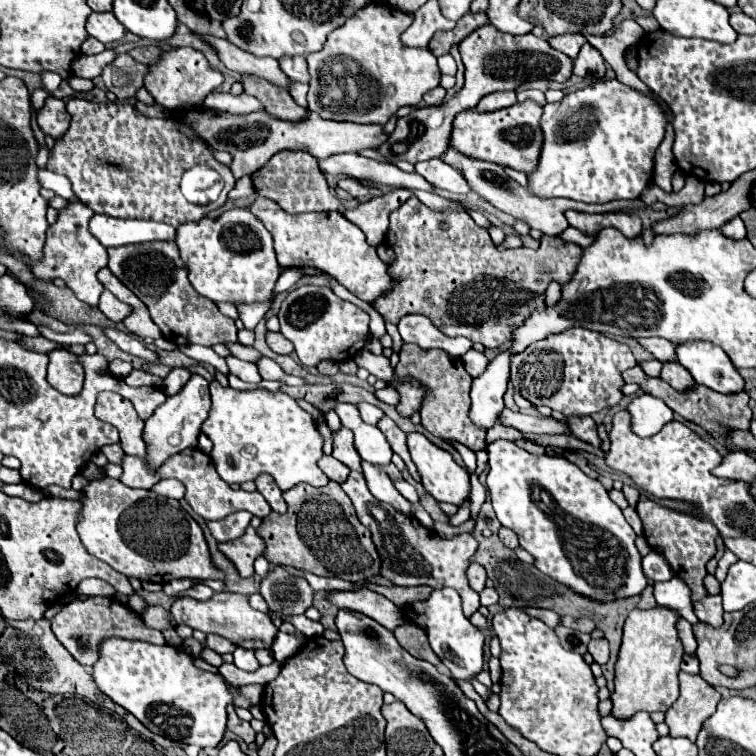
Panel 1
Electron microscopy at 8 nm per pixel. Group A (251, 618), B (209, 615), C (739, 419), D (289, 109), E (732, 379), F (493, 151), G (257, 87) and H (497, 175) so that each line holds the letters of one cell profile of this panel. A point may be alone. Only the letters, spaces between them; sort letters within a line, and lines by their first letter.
A B
C
D G
E
F
H

